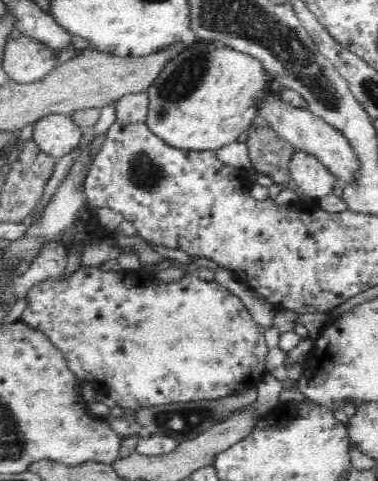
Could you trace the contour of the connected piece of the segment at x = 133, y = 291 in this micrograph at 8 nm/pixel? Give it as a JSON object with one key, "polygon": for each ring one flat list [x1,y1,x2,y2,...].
{"polygon":[[83,267,73,272,67,280,61,276,51,276,47,280,41,280,29,288,25,294,28,306,23,310,19,320,29,325,32,329,45,334,51,344,63,353,63,359,67,362,69,371,75,374,79,382,88,381,92,383,99,391,109,394,115,399,116,412,120,408,129,408,129,415,135,415,141,409,152,406,161,406,162,404,171,404,174,402,193,402,200,400,217,400,229,395,238,395,240,392,248,389,257,388,260,380,267,373,266,364,270,346,265,338,266,328,261,326,251,316,245,303,235,296,226,286,219,284,215,280,206,281,201,279,194,272,185,274,177,282,165,282,159,280,155,275,146,270,139,271,103,271,99,267]]}

